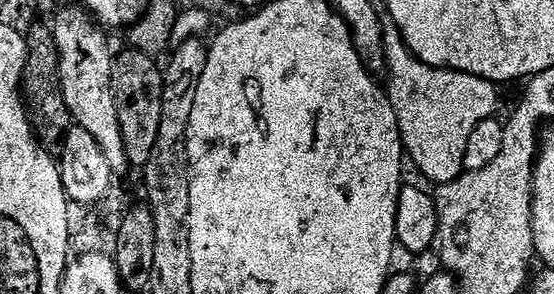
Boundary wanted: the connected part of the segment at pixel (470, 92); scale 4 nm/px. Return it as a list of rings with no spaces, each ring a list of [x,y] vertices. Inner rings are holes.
[[[388,32],[384,35],[384,60],[386,72],[392,80],[390,97],[392,106],[398,116],[400,139],[404,141],[407,157],[435,184],[454,182],[461,174],[465,173],[464,157],[466,146],[472,133],[480,124],[493,117],[496,110],[497,83],[487,82],[473,74],[463,74],[457,70],[439,70],[420,62],[408,51],[408,46],[399,33]]]

